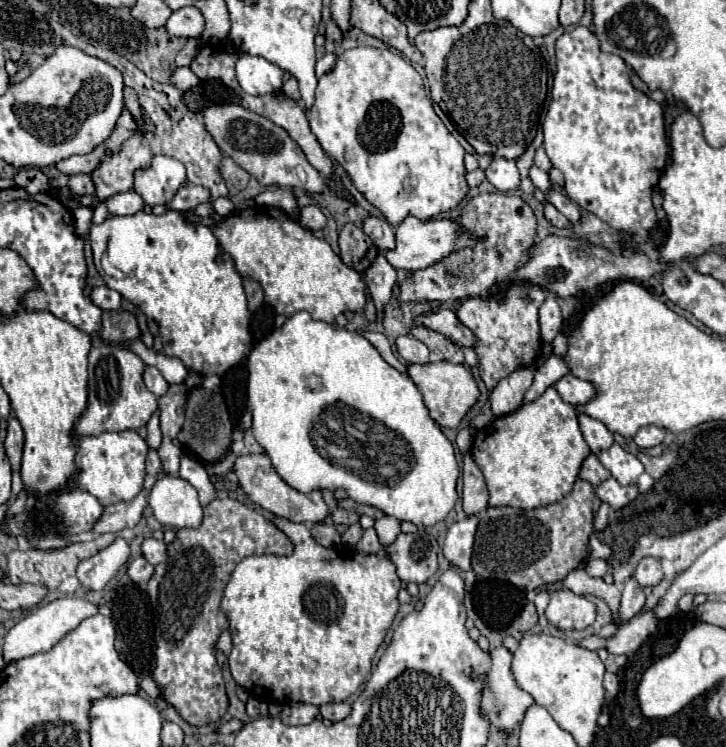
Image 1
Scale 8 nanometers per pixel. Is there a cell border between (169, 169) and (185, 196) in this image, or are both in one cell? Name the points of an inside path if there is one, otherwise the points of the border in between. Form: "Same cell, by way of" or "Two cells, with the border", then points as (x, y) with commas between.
Two cells, with the border (167, 204), (172, 200), (172, 197), (174, 197), (176, 191), (178, 191), (178, 189), (180, 189), (180, 187), (183, 187), (183, 184), (186, 183)

